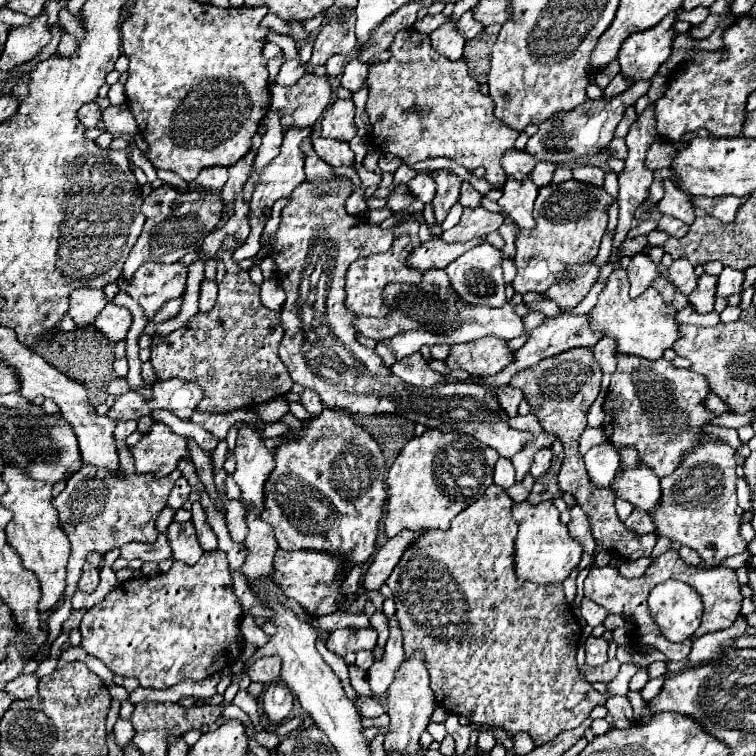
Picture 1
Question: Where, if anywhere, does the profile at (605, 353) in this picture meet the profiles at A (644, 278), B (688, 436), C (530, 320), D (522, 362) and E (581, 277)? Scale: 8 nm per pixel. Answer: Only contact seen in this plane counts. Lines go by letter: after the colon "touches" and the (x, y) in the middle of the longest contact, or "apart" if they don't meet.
A: apart
B: touches (616, 363)
C: apart
D: touches (598, 341)
E: apart

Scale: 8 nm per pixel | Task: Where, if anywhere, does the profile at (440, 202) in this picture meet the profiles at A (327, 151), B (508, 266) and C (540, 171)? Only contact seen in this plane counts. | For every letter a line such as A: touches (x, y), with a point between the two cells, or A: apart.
A: apart
B: apart
C: apart

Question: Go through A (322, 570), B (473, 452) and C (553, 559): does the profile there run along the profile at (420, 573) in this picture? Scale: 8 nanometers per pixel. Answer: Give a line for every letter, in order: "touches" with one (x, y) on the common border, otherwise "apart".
A: apart
B: touches (460, 511)
C: touches (512, 557)

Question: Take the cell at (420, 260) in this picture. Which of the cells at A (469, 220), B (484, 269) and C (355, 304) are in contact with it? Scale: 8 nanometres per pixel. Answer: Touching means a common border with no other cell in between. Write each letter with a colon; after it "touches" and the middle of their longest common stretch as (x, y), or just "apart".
A: touches (460, 241)
B: touches (465, 252)
C: touches (410, 265)

